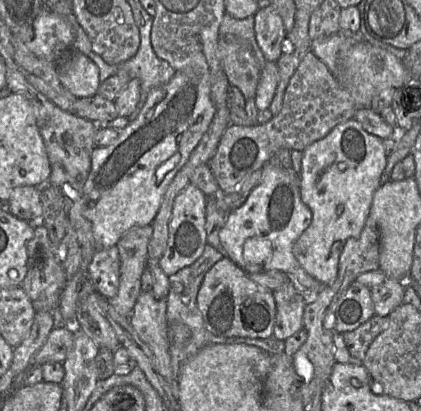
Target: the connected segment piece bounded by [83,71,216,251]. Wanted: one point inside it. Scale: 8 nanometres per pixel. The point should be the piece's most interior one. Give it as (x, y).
(128, 179)

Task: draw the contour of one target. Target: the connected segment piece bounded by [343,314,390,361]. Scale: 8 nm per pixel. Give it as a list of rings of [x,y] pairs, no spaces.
[[[374,314],[367,322],[352,331],[344,332],[344,340],[350,354],[363,361],[375,339],[388,327],[389,316]]]

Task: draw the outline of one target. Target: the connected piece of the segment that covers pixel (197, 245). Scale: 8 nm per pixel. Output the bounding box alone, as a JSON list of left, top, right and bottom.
[159,184,206,276]

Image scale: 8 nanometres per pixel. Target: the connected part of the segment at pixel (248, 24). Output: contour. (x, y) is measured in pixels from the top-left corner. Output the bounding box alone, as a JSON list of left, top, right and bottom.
[218,13,266,100]

